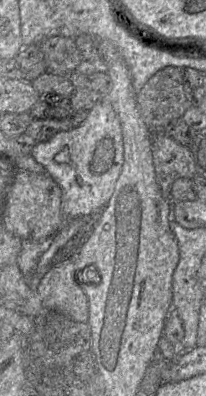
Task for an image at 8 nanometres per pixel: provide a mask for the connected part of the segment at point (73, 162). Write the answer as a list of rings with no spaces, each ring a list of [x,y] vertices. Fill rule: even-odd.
[[[98,97],[86,119],[75,128],[34,144],[30,154],[60,187],[65,220],[100,213],[110,200],[124,161],[122,128],[112,105]]]

